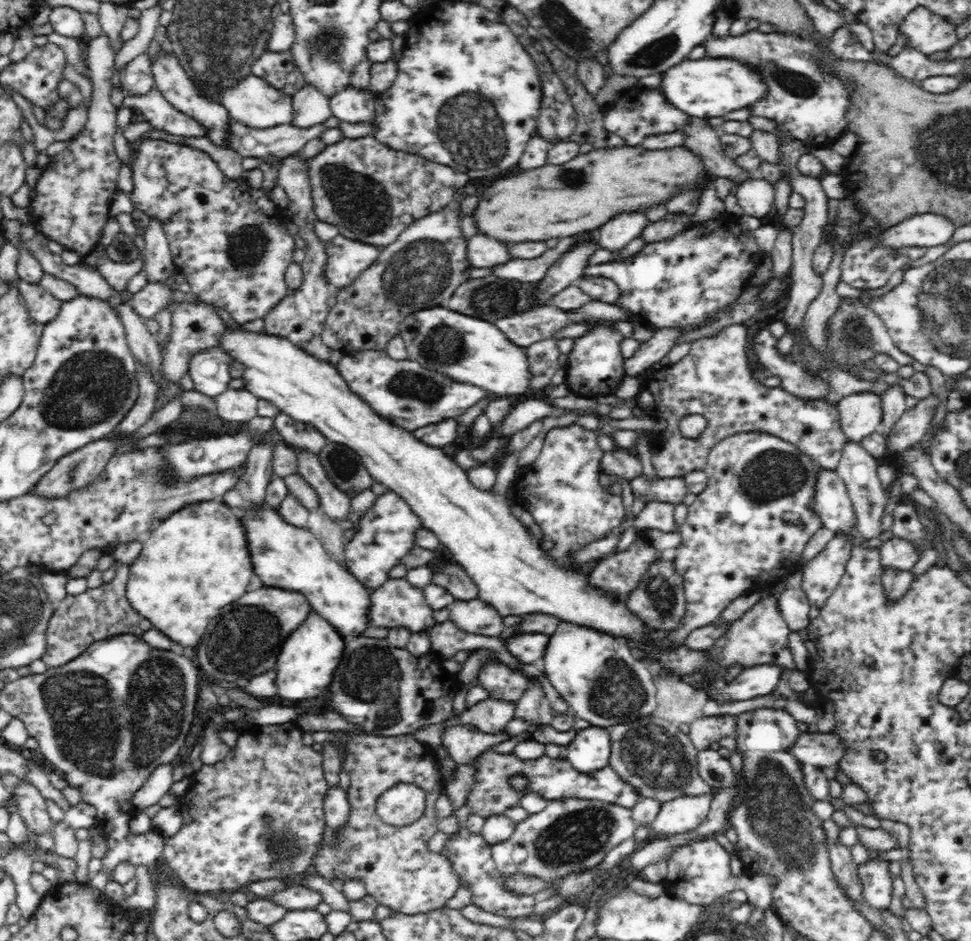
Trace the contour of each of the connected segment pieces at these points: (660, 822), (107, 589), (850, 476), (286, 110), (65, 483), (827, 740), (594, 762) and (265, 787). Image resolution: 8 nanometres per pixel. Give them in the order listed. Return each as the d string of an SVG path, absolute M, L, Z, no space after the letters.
M680 794L674 799L661 803L658 816L652 822L653 831L662 835L682 834L686 830L694 830L706 818L712 795Z
M129 565L117 566L116 575L109 583L98 588L88 588L78 595L66 595L56 604L46 632L45 653L42 660L47 668L64 666L71 659L78 658L88 646L98 640L120 634L132 634L140 626L140 614L126 602L126 582L130 576Z
M848 441L844 445L841 460L835 468L838 477L847 487L847 494L851 498L854 513L856 513L857 529L860 530L861 536L865 536L865 540L877 538L883 532L880 529L881 519L885 516L884 510L889 499L889 492L882 489L878 478L876 469L878 464L878 459L862 447L861 443Z
M250 74L238 84L237 88L230 88L222 96L223 107L229 112L229 116L236 122L252 129L268 129L280 124L288 124L293 117L293 100L291 95L284 93L282 89L274 88L261 77Z
M107 439L94 440L94 442L88 442L86 446L74 450L74 452L70 452L70 454L62 456L62 458L54 464L54 468L40 479L40 482L36 484L36 487L33 488L31 493L40 497L62 498L68 496L68 494L74 492L74 490L80 490L80 488L90 485L94 479L102 474L104 467L112 456L116 454L116 450L120 448L120 444L122 444L123 441L123 439L113 441Z
M819 731L802 732L790 752L801 760L802 765L809 764L816 768L835 767L846 754L843 742L833 732Z
M592 726L578 730L564 752L564 759L580 773L592 773L609 766L610 756L608 731Z
M230 722L229 730L234 730L234 742L230 742L230 752L221 762L212 765L204 765L191 776L191 787L179 798L176 806L183 816L183 823L180 830L172 838L163 839L163 864L167 865L175 878L179 880L181 886L190 892L201 892L202 894L216 894L219 892L236 892L246 890L252 882L258 880L268 880L268 878L278 878L289 881L296 881L307 871L312 870L311 856L316 855L315 846L324 841L326 826L324 812L324 796L328 792L328 783L324 779L322 771L323 758L321 753L316 752L311 746L304 745L302 741L303 731L294 722L284 722L284 724L256 725L243 724L238 726L238 722Z

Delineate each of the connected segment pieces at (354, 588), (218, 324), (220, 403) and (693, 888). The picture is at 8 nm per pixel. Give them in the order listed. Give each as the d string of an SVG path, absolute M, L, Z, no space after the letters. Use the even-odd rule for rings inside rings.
M271 504L252 506L248 510L236 511L243 534L247 538L248 550L251 553L251 564L254 565L254 574L262 581L263 586L274 587L282 590L301 591L308 595L310 606L313 611L334 626L342 636L363 636L362 632L371 626L370 591L352 573L344 570L340 564L332 560L322 547L320 540L312 534L308 528L294 527L280 515L279 510Z
M196 299L192 302L179 302L172 310L170 336L162 351L162 375L166 381L178 383L182 376L189 372L190 358L202 350L214 348L215 334L222 327L222 310L216 311L214 305Z
M228 389L212 398L216 414L225 422L250 422L257 415L258 397L245 389Z
M713 837L690 843L688 848L680 848L668 858L669 877L665 881L667 893L690 904L708 906L716 898L733 890L742 889L748 892L749 901L754 906L766 910L772 905L772 890L776 888L776 877L760 876L758 880L745 875L734 877L730 871L730 856L731 853L728 853Z

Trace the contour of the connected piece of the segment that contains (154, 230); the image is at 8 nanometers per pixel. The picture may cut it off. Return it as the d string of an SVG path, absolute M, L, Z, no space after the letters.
M150 218L145 234L145 263L148 283L166 283L172 280L174 266L170 254L169 240L164 234L161 222L157 218Z

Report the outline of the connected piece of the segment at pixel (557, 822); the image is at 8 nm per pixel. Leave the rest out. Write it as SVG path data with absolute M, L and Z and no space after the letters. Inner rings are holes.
M570 795L564 799L550 799L547 806L536 814L528 814L524 822L515 824L508 840L491 845L496 868L501 874L522 871L552 879L579 867L594 866L618 844L632 838L637 823L630 807L601 799L581 798Z

